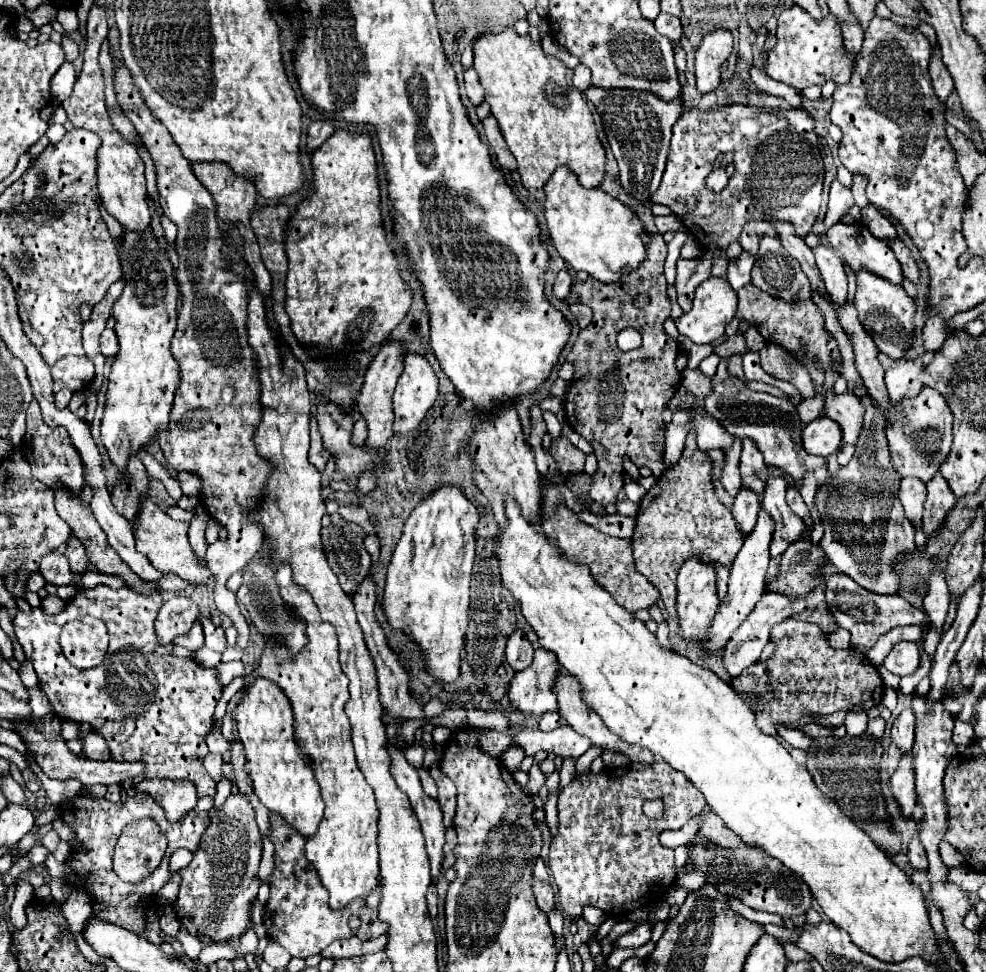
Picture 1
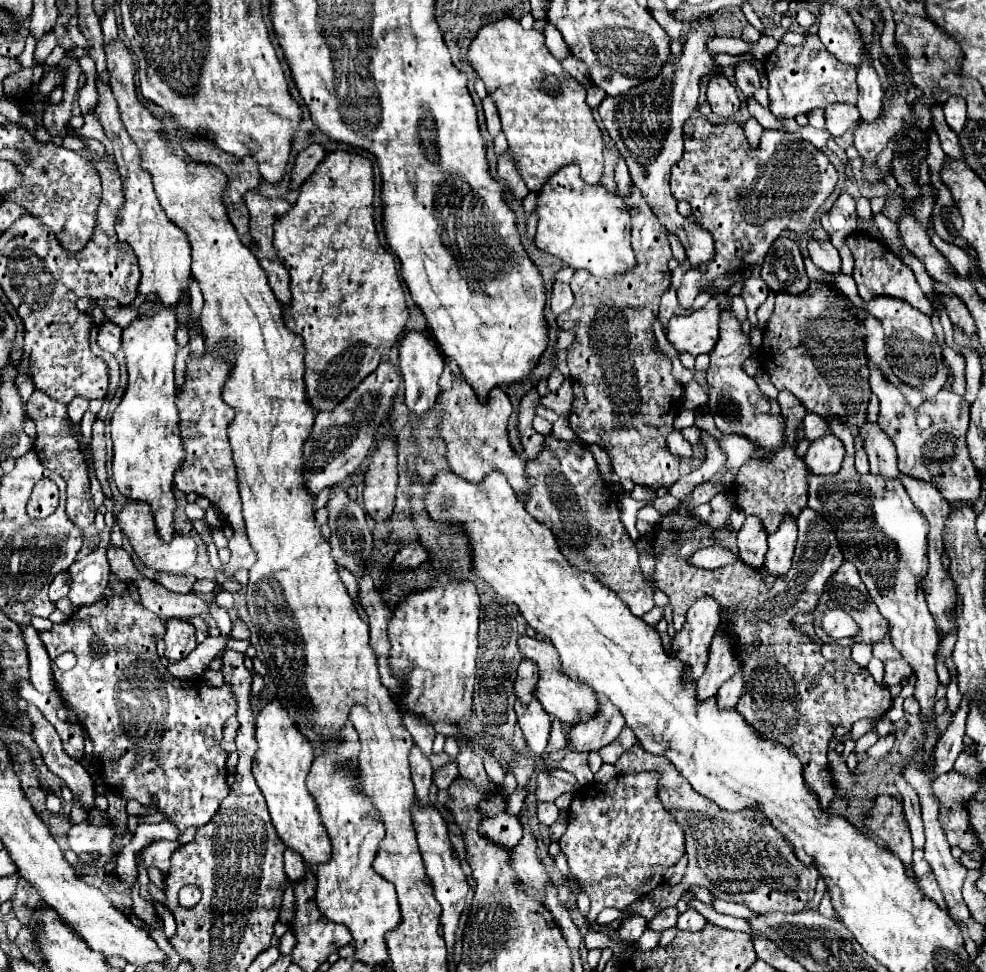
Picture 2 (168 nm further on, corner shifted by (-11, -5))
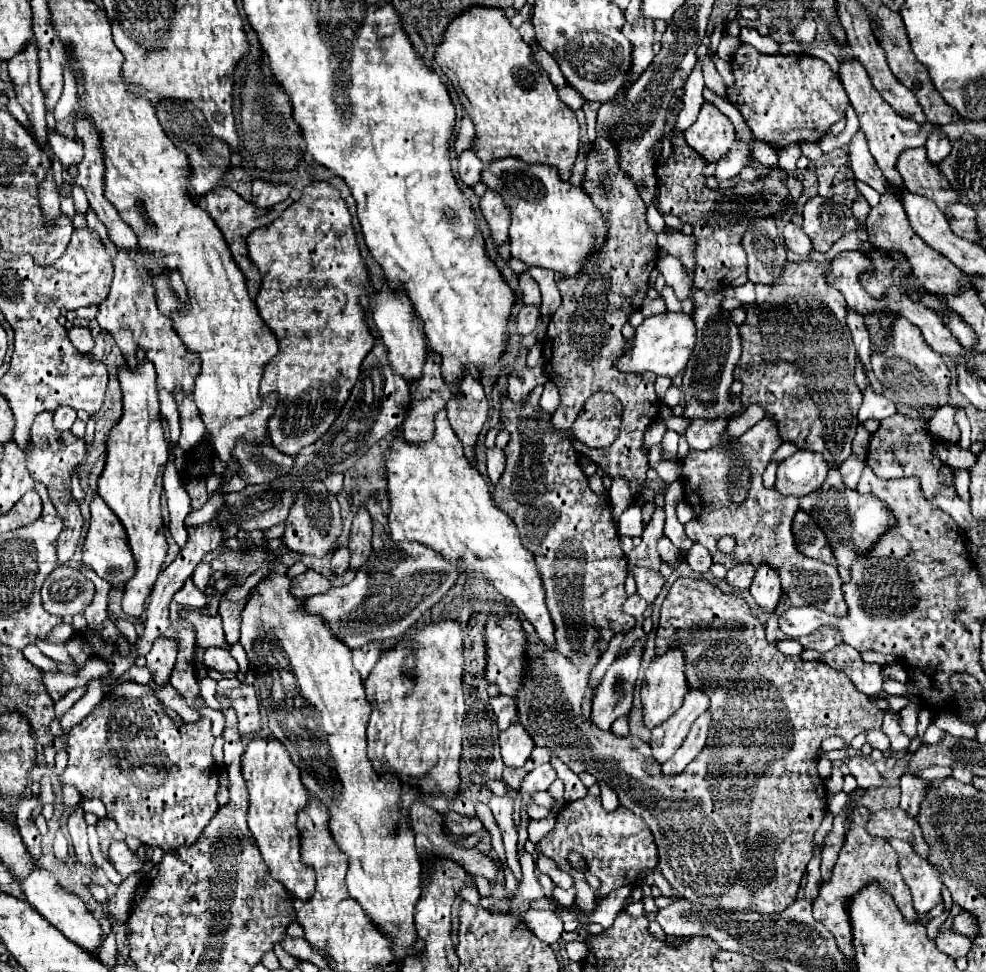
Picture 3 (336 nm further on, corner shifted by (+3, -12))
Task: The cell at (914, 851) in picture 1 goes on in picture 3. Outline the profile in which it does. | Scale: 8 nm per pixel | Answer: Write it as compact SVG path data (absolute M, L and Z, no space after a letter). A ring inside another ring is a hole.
M850 758L850 760L844 760L844 762L850 768L850 774L856 778L858 786L864 788L864 790L874 788L874 786L882 786L886 782L884 776L876 770L876 766L866 758Z

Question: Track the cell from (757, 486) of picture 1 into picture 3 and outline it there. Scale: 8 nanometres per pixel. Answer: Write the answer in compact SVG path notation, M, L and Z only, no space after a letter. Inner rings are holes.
M764 416L758 424L754 424L746 434L740 438L732 440L730 446L726 448L710 448L706 452L690 450L688 456L678 462L678 460L662 460L662 448L660 444L652 446L648 452L648 462L650 468L658 472L658 476L664 482L674 482L682 480L684 482L684 494L688 504L694 508L694 520L686 524L686 534L692 540L698 540L708 548L712 558L716 562L722 562L726 568L738 564L738 562L748 562L752 566L758 564L770 564L778 568L782 576L782 588L788 592L786 604L778 606L780 612L784 608L792 606L818 606L822 612L832 612L832 616L846 616L846 602L842 596L842 580L838 576L838 568L824 564L820 560L804 558L798 554L792 538L792 518L798 510L798 498L794 496L782 496L774 488L766 488L762 482L762 472L770 464L772 454L780 448L782 438L778 436L778 428L774 428L774 420ZM730 456L742 456L744 466L750 472L750 490L748 498L742 504L736 504L730 500L730 488L732 488L730 472ZM722 536L732 536L736 540L736 546L730 554L722 554L718 548L718 540Z

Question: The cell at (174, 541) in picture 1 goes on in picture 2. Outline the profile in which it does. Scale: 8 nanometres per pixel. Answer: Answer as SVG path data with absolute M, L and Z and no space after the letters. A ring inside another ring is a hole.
M124 503L122 511L116 513L116 521L120 525L120 531L126 533L134 555L152 569L158 571L166 571L172 575L184 575L188 571L188 567L194 563L196 559L196 541L188 535L174 535L172 543L164 545L160 541L160 537L156 537L156 527L152 525L152 513L148 513L148 505L140 505L140 503Z

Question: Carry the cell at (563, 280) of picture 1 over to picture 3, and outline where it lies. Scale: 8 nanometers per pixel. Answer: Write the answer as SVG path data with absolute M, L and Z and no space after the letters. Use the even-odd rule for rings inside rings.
M524 306L518 314L518 332L522 336L526 336L536 330L538 322L540 322L540 308L538 306Z

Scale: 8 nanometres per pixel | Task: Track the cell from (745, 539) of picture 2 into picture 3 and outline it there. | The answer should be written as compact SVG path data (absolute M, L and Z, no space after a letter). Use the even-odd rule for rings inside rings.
M746 562L736 564L726 574L726 582L730 586L734 586L734 588L740 588L740 590L748 588L752 584L752 578L754 578L754 566L752 564L746 564Z

